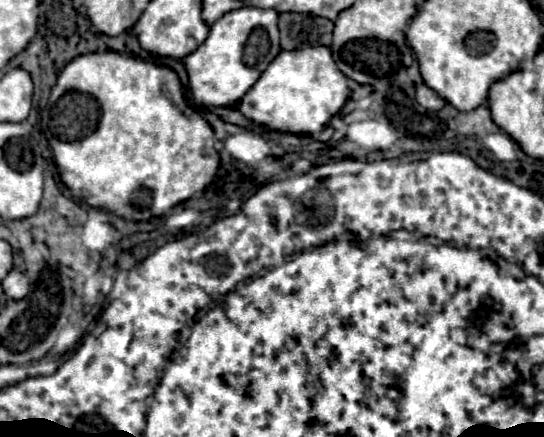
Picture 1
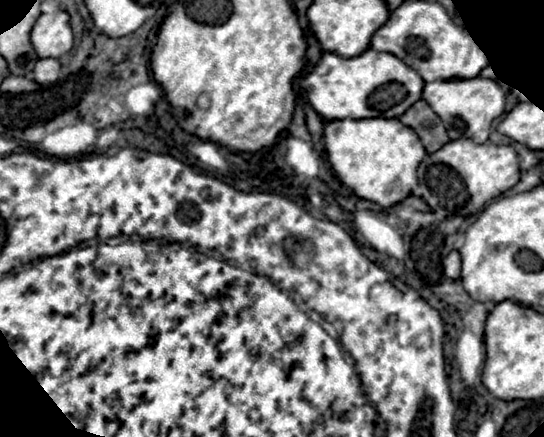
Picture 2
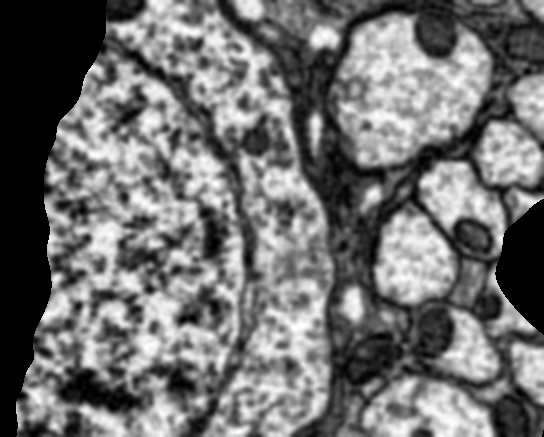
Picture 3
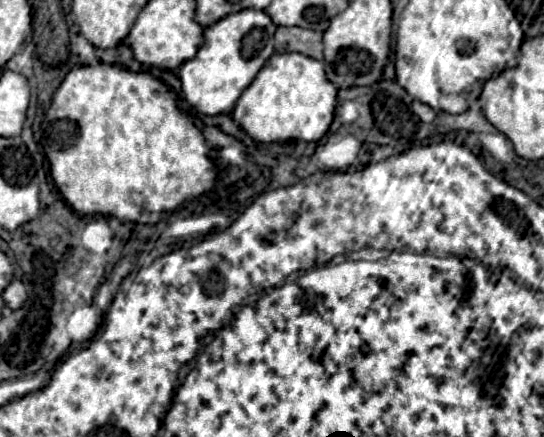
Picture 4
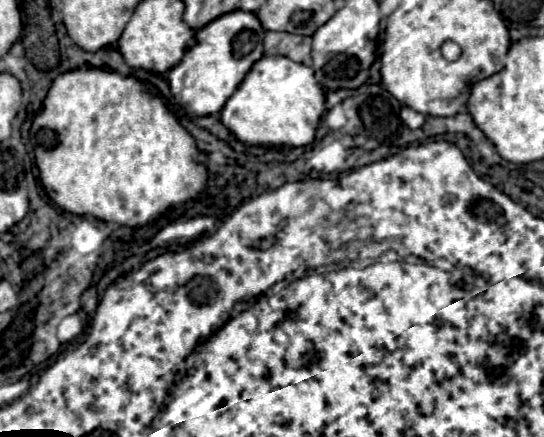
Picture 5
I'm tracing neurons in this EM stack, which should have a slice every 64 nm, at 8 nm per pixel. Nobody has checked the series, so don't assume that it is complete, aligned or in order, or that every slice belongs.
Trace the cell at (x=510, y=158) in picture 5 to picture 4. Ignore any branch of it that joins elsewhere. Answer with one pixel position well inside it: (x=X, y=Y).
(x=541, y=104)

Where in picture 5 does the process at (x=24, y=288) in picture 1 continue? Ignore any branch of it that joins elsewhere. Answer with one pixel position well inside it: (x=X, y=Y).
(x=4, y=298)

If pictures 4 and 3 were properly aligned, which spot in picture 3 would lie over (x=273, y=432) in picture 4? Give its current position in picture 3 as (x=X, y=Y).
(x=95, y=163)

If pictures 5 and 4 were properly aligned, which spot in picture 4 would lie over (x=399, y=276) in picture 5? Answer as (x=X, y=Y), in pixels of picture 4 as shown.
(x=411, y=271)

